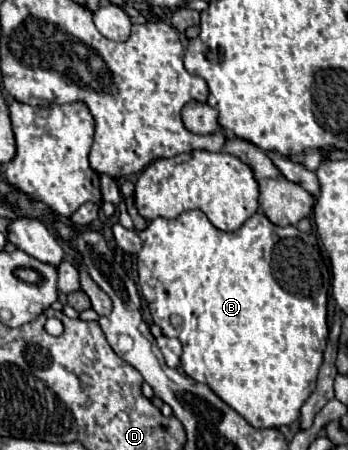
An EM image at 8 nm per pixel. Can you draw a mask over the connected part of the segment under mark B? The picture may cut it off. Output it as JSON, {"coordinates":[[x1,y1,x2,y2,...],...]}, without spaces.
{"coordinates":[[183,211,175,219,153,219,147,221,145,229,135,229,137,235,143,241,143,249,137,253,137,271,139,271,139,285,141,285,141,295,149,307,149,313,153,317,153,323,161,327,163,335,169,337,169,332,179,332,177,339,183,345,183,355,181,355,181,365,183,371,203,383,209,385,227,405,231,405,241,417,245,417,253,427,257,429,267,429,267,427,283,427,291,425,293,421,299,419,301,405,307,401,307,397,315,391,315,381,319,367,323,363,323,349,327,341,327,291,331,285,329,271,323,263,319,243,315,235,301,233,297,227,277,227,273,225,263,213,255,213,251,219,247,219,241,229,237,231,221,231,213,227,203,211]]}

